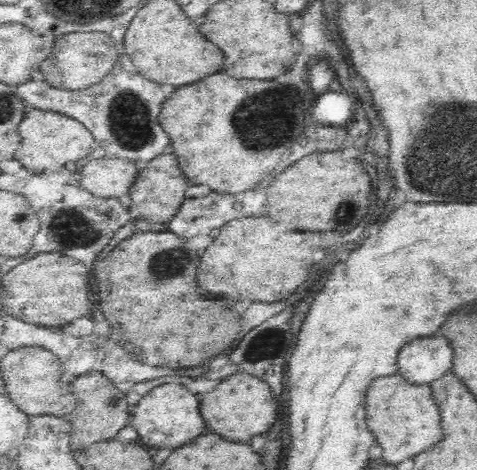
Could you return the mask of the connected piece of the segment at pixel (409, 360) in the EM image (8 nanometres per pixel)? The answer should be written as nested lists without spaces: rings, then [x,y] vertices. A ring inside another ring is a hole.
[[[436,336],[416,338],[416,340],[411,340],[402,347],[396,364],[398,367],[397,374],[406,379],[410,384],[430,385],[437,378],[451,370],[452,348],[450,348],[446,338],[436,338]]]

